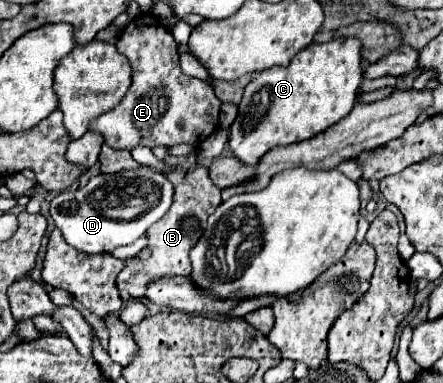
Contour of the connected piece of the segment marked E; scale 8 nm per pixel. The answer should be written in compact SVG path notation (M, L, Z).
M142 16L132 20L116 42L118 52L130 60L132 86L116 108L90 122L90 130L102 134L106 144L116 150L132 150L138 144L154 148L182 142L198 148L218 128L222 102L208 82L180 70L180 54L170 30L158 22L144 22Z

